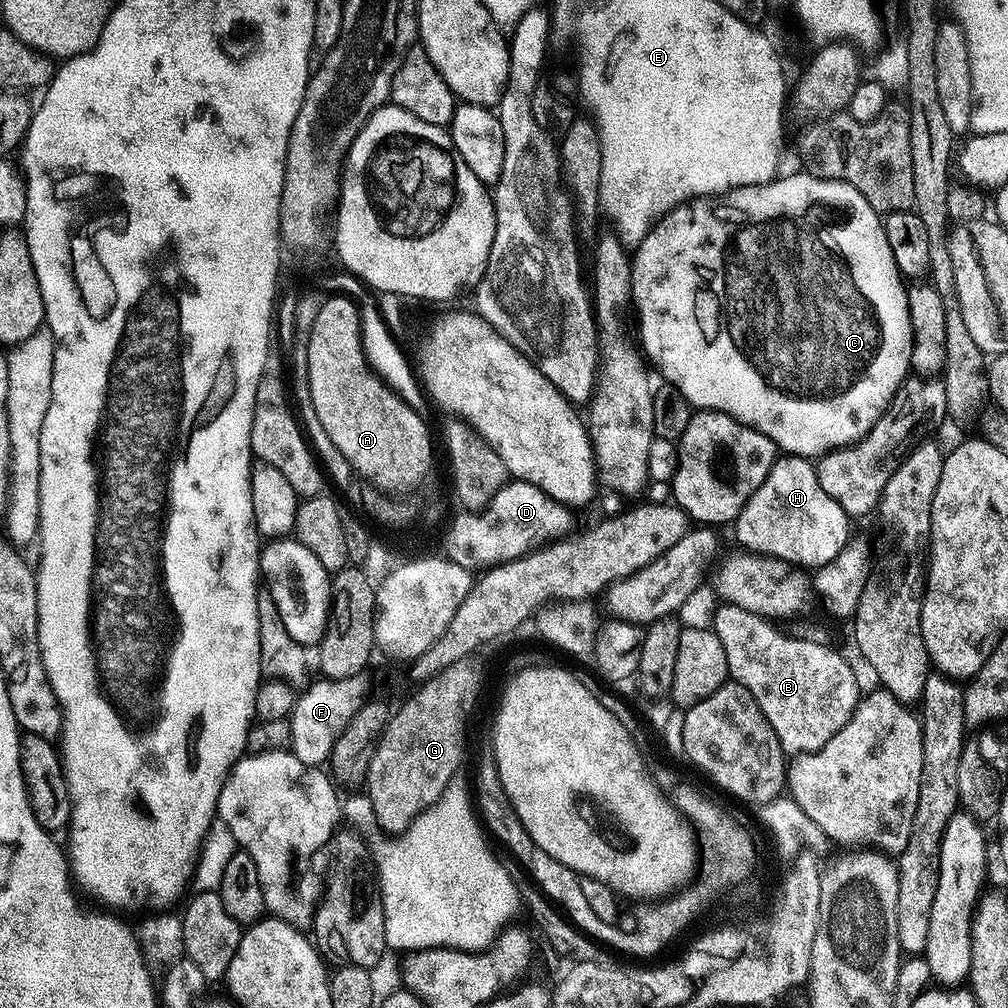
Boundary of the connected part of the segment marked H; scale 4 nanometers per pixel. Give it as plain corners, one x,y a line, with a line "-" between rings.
784,454
772,463
766,482
742,506
734,529
741,549
757,552
759,556
777,556
787,564
815,570
838,558
850,538
848,524
850,518
842,506
822,490
815,463
802,456

